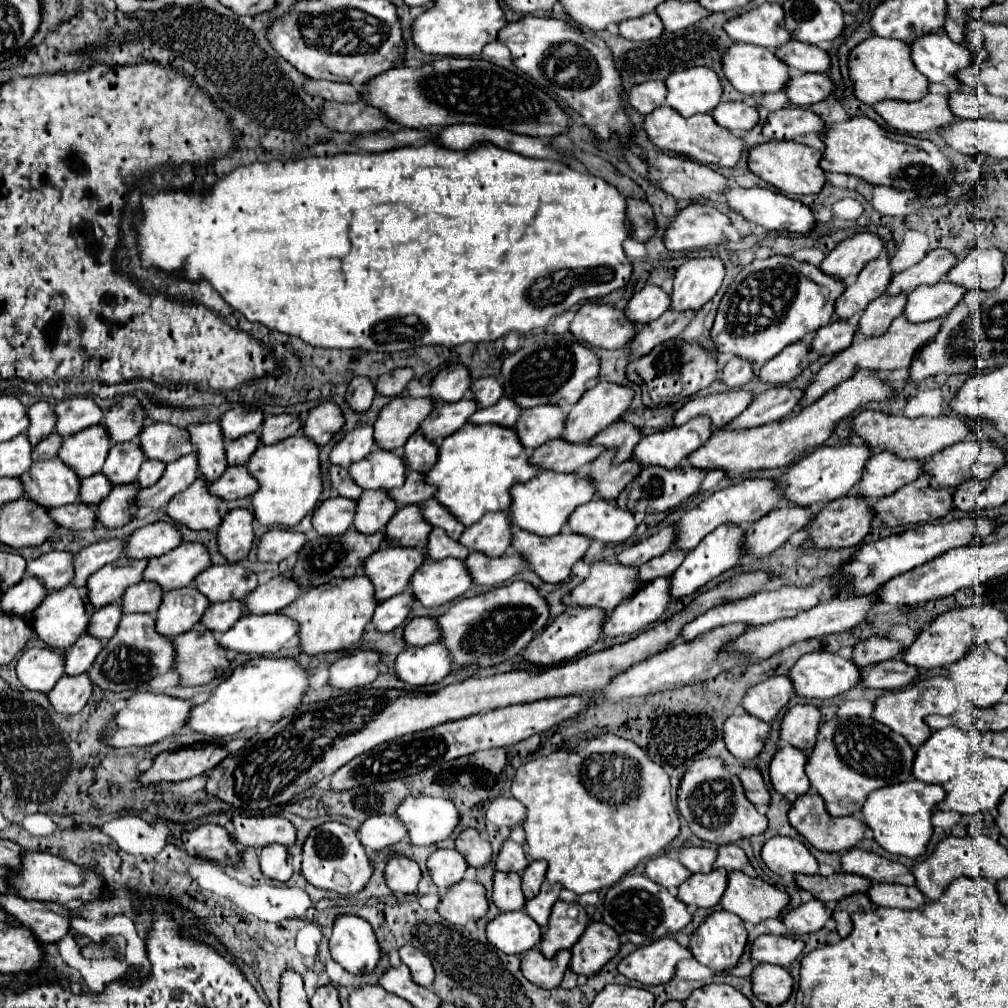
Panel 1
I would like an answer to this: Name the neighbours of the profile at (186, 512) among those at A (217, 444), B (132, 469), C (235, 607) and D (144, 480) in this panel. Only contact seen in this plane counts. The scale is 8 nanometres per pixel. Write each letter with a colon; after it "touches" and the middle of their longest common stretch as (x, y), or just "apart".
A: touches (205, 477)
B: apart
C: apart
D: apart

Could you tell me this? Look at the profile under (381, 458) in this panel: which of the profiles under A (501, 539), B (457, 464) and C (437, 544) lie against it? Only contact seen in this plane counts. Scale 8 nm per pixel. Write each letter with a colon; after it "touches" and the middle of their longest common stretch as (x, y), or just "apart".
A: apart
B: apart
C: apart

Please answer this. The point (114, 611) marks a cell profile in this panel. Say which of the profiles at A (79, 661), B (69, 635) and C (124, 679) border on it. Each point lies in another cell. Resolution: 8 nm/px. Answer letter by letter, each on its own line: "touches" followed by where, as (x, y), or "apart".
A: touches (95, 637)
B: touches (87, 624)
C: touches (115, 630)

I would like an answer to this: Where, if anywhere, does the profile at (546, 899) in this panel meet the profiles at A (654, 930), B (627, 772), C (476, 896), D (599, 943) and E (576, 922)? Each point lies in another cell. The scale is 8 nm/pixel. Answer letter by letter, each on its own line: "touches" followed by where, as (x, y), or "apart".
A: apart
B: touches (555, 882)
C: apart
D: apart
E: touches (550, 914)

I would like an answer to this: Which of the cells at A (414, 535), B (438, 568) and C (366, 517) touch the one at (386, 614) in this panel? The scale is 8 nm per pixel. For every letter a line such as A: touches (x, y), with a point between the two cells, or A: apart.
A: apart
B: touches (411, 594)
C: apart

